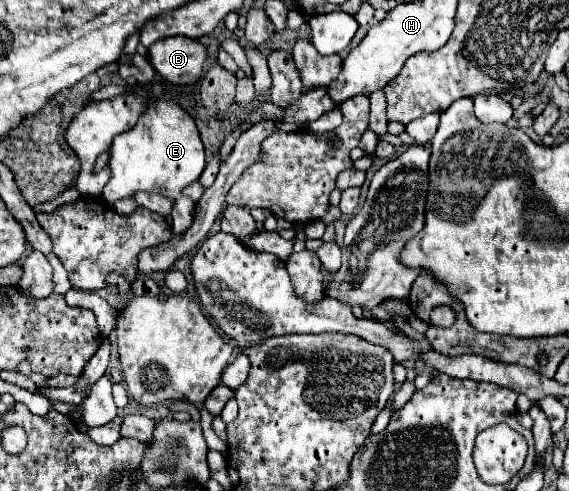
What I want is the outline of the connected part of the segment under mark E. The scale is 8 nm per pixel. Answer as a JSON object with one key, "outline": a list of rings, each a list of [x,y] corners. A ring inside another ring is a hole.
{"outline":[[[151,101],[137,125],[113,139],[109,169],[111,177],[105,185],[105,201],[109,205],[135,197],[139,191],[163,193],[173,201],[171,219],[177,225],[177,233],[183,233],[191,225],[195,203],[181,191],[203,173],[205,151],[193,119],[179,105],[171,101]]]}

